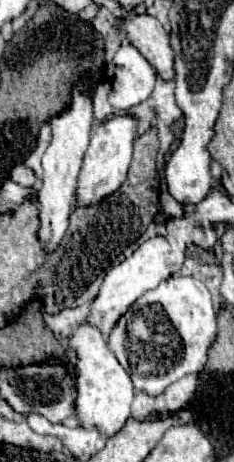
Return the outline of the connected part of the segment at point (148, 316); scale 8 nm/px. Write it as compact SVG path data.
M169 277L157 289L147 291L139 301L135 301L127 315L119 319L119 323L111 331L109 349L115 353L121 367L129 373L137 391L159 395L171 383L179 381L189 373L199 373L205 367L207 349L215 339L215 331L217 331L215 309L207 287L193 277Z

